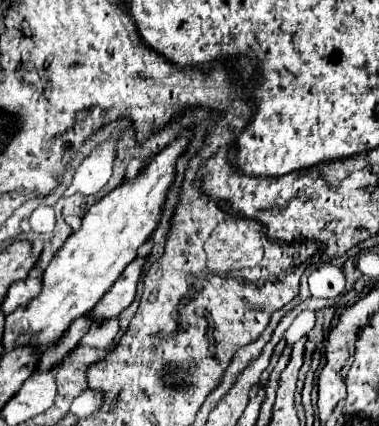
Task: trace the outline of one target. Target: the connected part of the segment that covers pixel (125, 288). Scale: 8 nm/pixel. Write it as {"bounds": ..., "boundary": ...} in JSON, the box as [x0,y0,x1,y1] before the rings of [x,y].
{"bounds":[92,257,148,321],"boundary":[[[138,257],[134,259],[134,263],[130,263],[130,267],[126,267],[126,271],[122,273],[122,279],[118,279],[118,283],[114,283],[114,287],[110,287],[110,291],[102,297],[102,303],[94,307],[92,317],[96,321],[104,321],[120,315],[134,301],[136,285],[146,263],[148,263],[148,257]]]}

